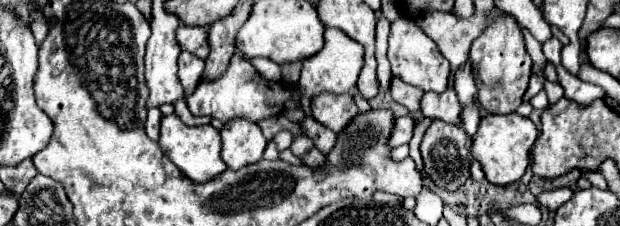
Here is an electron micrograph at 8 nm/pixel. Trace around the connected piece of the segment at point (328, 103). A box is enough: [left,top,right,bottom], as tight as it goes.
[310,92,360,134]

